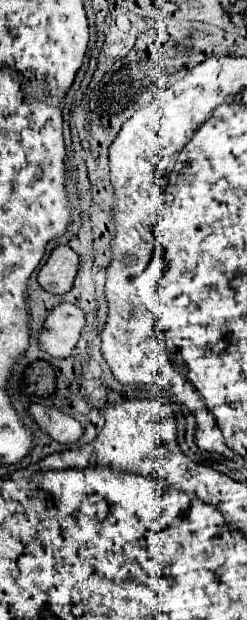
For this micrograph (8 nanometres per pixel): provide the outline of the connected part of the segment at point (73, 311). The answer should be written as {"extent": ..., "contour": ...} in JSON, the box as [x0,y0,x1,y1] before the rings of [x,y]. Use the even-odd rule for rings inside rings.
{"extent":[40,302,86,358],"contour":[[[70,302],[58,304],[46,318],[40,332],[40,346],[52,358],[68,358],[78,344],[86,326],[86,314],[82,308]]]}

